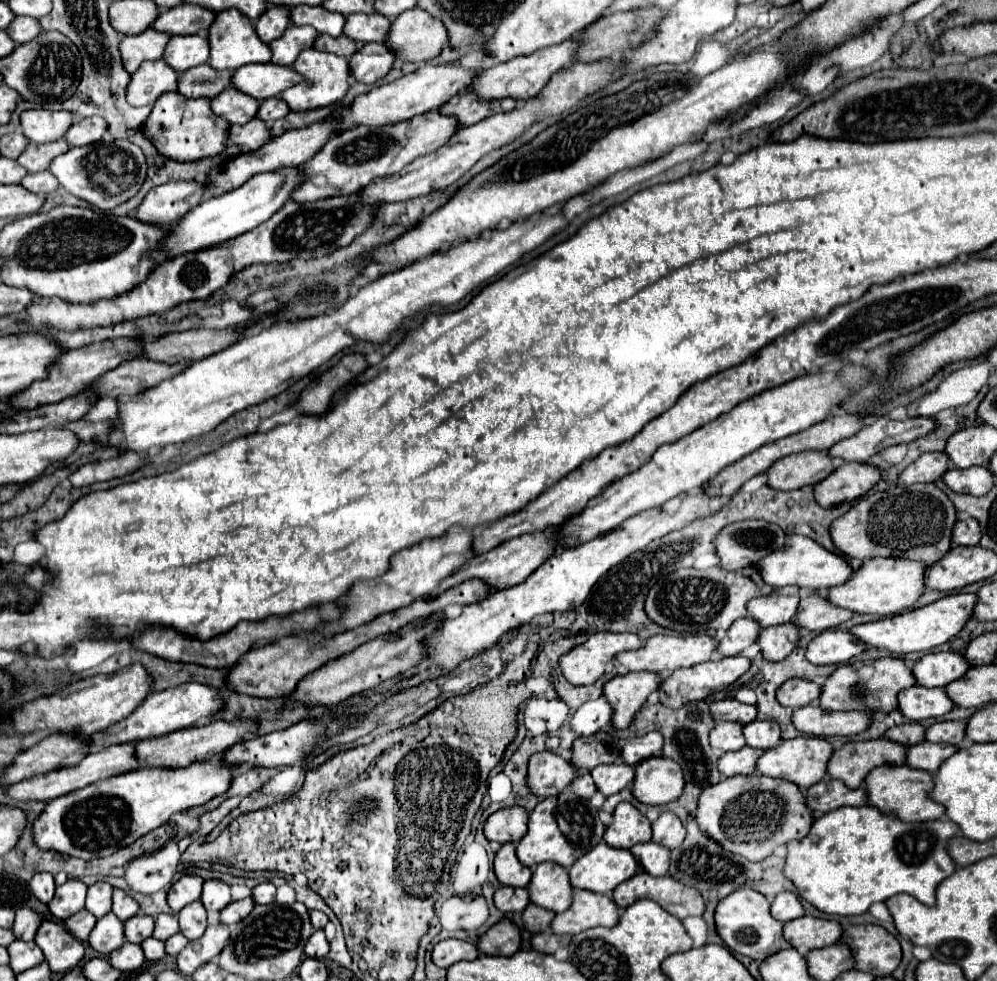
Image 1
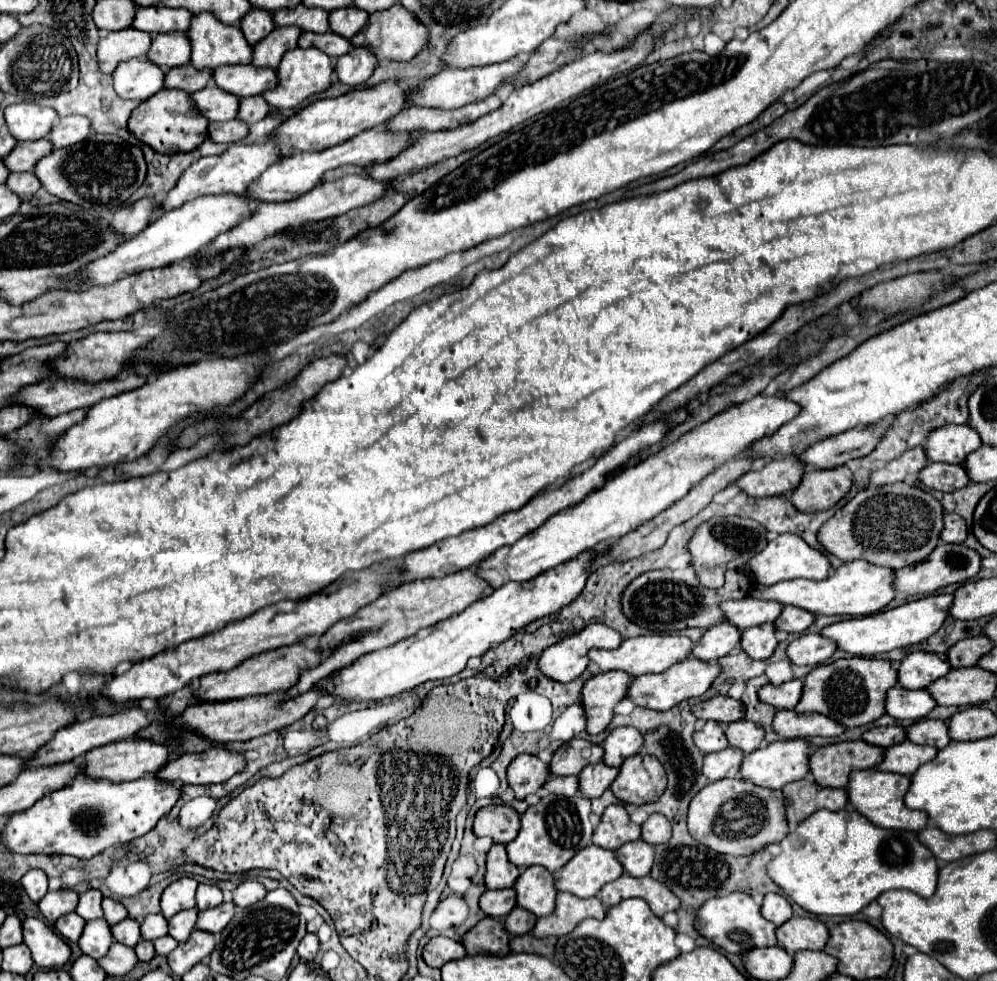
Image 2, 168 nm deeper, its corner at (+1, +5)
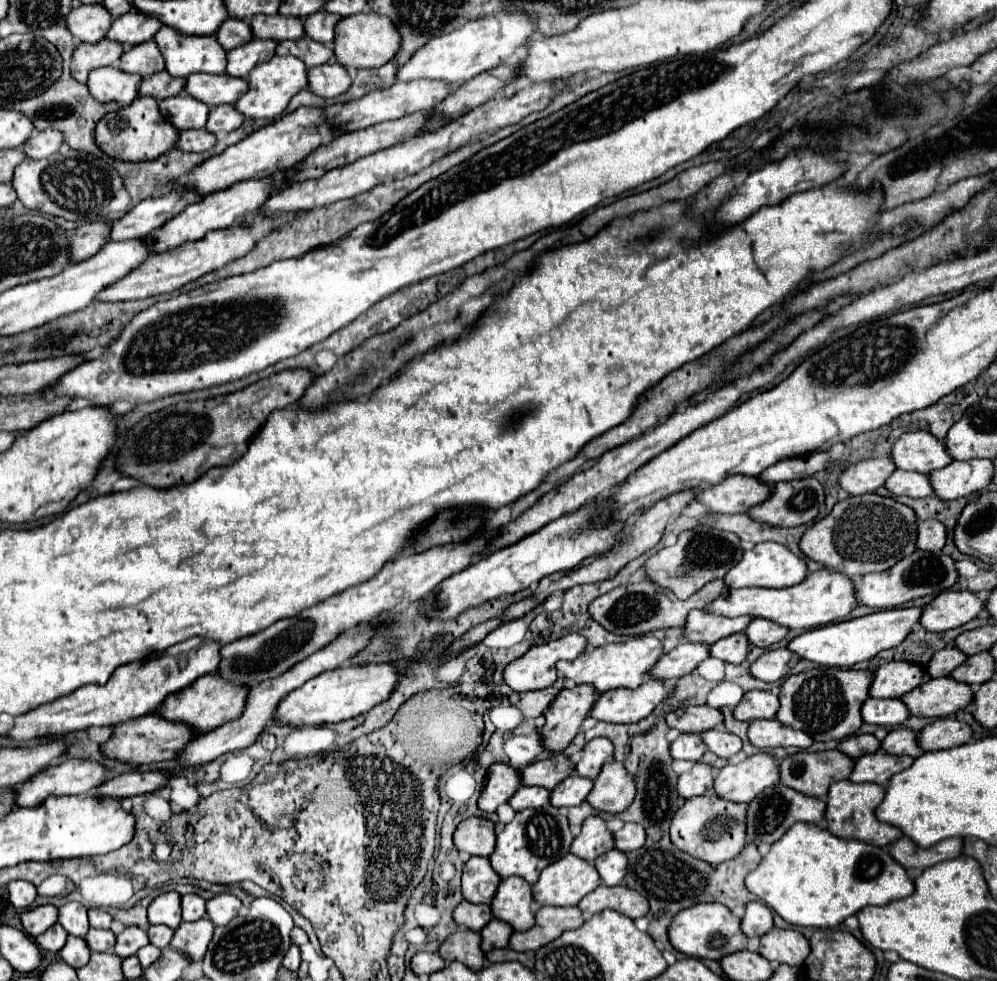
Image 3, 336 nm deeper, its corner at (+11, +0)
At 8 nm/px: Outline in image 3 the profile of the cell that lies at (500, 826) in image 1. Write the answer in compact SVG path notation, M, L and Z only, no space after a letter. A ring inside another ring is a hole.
M469 817L455 829L453 843L457 851L489 857L495 849L495 825L481 817Z

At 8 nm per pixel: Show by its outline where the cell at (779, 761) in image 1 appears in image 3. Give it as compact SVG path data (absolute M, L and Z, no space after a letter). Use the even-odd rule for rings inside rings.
M757 753L739 763L729 763L719 769L713 789L717 797L733 803L749 803L763 789L779 781L779 763L767 755Z

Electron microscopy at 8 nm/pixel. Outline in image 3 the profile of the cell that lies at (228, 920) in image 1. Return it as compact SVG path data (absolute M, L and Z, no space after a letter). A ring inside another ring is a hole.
M209 919L193 921L193 923L181 923L173 935L173 941L169 943L171 949L177 949L183 953L189 961L199 961L205 955L205 949L213 937L215 925Z

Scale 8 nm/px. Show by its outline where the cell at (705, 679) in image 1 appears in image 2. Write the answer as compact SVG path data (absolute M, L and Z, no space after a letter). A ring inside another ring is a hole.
M689 656L681 664L675 664L675 668L669 668L667 672L651 674L651 676L637 676L631 682L627 698L631 698L637 706L645 706L645 708L651 708L651 710L669 710L683 700L699 698L701 694L705 694L707 688L715 682L715 678L719 674L721 674L719 664L709 664L709 662L703 662L695 656Z

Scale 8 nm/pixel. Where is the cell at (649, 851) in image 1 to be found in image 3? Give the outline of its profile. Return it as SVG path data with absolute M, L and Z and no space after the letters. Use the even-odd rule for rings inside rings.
M611 849L609 853L603 853L601 857L597 857L597 863L593 865L601 877L601 883L611 885L611 887L621 885L627 873L627 855L617 849Z

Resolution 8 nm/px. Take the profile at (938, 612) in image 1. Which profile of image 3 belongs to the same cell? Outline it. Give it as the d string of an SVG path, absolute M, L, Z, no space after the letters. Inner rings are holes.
M903 607L903 609L885 609L875 611L865 617L857 617L851 621L833 623L827 627L817 627L811 631L801 633L793 641L789 641L789 651L797 653L801 659L829 665L829 667L853 667L859 661L875 657L883 649L897 647L913 629L913 625L919 621L921 609L917 607Z

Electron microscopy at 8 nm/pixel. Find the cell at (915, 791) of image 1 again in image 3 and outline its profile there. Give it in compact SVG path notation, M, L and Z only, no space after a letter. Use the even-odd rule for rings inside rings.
M847 779L833 783L829 787L829 795L827 795L827 807L825 807L825 823L827 825L825 827L835 837L857 839L857 841L865 841L865 843L877 845L877 847L891 845L893 841L897 841L901 837L901 831L893 825L877 821L875 809L883 801L883 797L885 797L885 789L875 783L853 783Z

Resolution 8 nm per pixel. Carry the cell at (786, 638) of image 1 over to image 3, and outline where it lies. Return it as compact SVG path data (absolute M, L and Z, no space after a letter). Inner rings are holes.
M733 633L733 635L713 643L709 647L709 653L711 653L711 657L717 657L725 663L741 663L739 659L747 657L747 651L749 651L747 645L749 645L749 641L747 641L745 633Z

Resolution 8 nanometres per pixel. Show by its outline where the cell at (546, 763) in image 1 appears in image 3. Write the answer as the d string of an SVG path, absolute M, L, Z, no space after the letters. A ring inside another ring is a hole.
M493 763L487 771L487 779L477 801L477 807L485 813L493 813L501 803L507 803L509 797L521 785L519 771L505 763Z

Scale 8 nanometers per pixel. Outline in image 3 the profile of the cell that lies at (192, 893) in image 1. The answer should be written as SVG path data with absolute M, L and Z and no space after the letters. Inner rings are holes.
M163 893L149 905L149 921L153 925L167 925L177 929L181 923L181 895L177 893Z

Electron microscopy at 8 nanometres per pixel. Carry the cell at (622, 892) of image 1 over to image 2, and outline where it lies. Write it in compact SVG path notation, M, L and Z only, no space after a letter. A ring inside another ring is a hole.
M623 874L615 882L609 882L601 888L603 904L615 906L627 898L647 900L647 904L651 906L651 910L657 916L663 916L665 912L679 908L679 898L665 884L659 884L659 880L655 880L651 876L633 878L629 874Z

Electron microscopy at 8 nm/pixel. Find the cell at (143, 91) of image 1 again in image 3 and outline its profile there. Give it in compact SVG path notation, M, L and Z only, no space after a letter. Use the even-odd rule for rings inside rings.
M117 67L93 69L93 73L89 73L89 79L87 79L89 93L97 101L101 103L117 101L121 105L129 105L137 97L139 83L141 83L139 75L123 73Z

